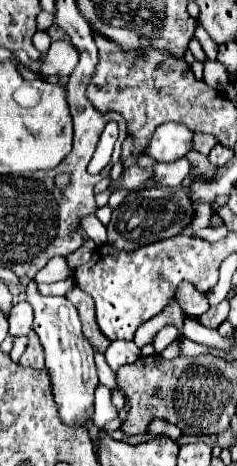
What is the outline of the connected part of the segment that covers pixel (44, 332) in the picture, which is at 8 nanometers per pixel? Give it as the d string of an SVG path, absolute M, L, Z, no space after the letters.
M34 280L26 286L26 302L34 308L34 332L40 336L46 356L46 368L52 376L54 400L60 408L60 418L66 424L86 424L92 440L96 440L98 428L92 424L94 414L94 390L98 386L94 348L88 344L80 330L80 318L66 296L42 296Z

